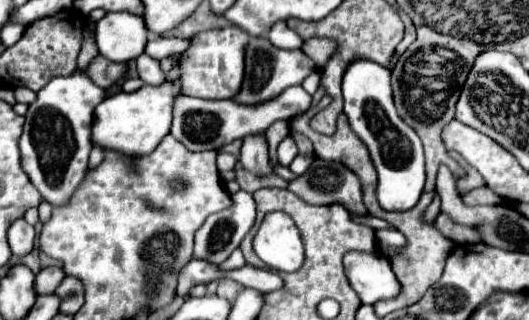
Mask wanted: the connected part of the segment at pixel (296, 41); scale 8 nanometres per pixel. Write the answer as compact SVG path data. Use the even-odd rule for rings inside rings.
M276 21L268 33L268 39L272 41L274 47L280 49L300 49L304 43L300 35L286 25L286 21Z

